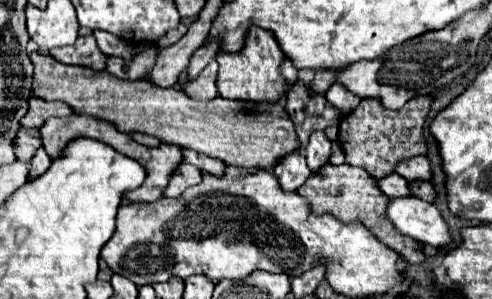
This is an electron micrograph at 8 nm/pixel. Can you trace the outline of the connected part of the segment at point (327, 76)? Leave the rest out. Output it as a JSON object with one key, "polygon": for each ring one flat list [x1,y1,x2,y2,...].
{"polygon":[[318,70,315,77,309,84,309,88,313,94,324,94,331,85,336,82,336,74,332,70]]}

